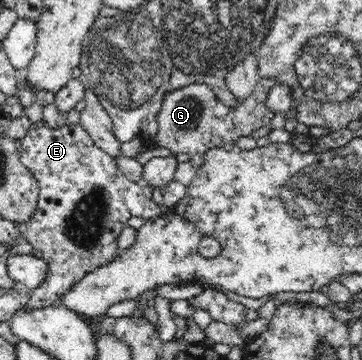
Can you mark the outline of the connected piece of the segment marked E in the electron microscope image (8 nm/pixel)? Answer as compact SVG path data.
M45 119L32 122L29 132L21 139L20 161L37 179L40 200L36 213L28 222L19 225L21 233L33 245L33 250L48 266L43 282L31 290L26 311L33 312L49 306L54 306L76 282L79 282L88 272L101 268L121 256L119 236L123 228L129 226L131 218L153 219L163 212L167 206L157 206L143 192L143 186L138 185L121 172L117 161L109 156L91 137L89 131L83 129L81 123L65 123L62 127L51 127Z

